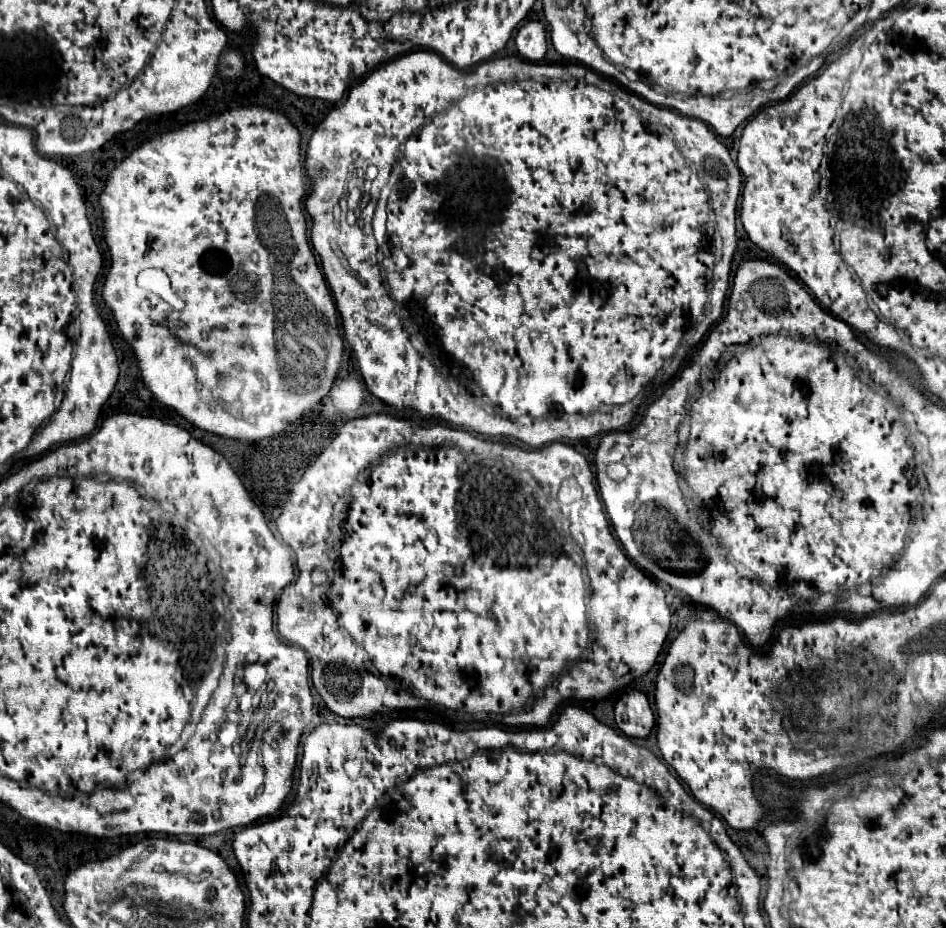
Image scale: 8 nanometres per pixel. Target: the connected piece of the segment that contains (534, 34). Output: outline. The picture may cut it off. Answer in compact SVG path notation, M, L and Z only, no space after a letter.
M527 22L525 26L521 26L515 36L515 46L525 60L529 60L529 62L541 60L547 52L547 38L545 38L543 24Z

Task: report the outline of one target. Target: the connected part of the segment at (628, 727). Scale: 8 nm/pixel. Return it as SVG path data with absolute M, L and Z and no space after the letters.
M639 690L621 694L615 702L615 722L629 738L647 738L655 726L655 716L649 700Z

